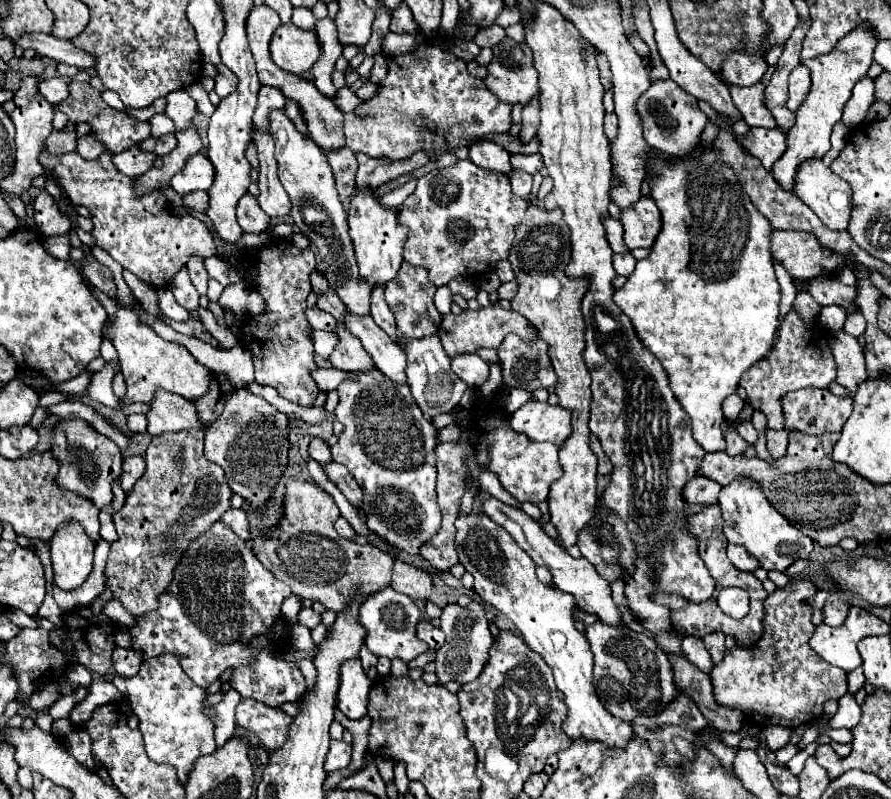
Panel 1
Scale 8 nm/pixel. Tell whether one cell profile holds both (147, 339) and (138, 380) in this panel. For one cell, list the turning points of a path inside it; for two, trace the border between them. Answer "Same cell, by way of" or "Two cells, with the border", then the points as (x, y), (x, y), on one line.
Same cell, by way of (142, 360)

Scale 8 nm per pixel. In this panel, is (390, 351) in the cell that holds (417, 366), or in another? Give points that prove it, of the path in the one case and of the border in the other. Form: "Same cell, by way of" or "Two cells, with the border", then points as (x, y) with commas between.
Two cells, with the border (402, 344), (403, 350), (406, 354), (406, 359), (408, 360), (408, 365), (406, 365), (406, 375), (409, 379), (409, 387)

